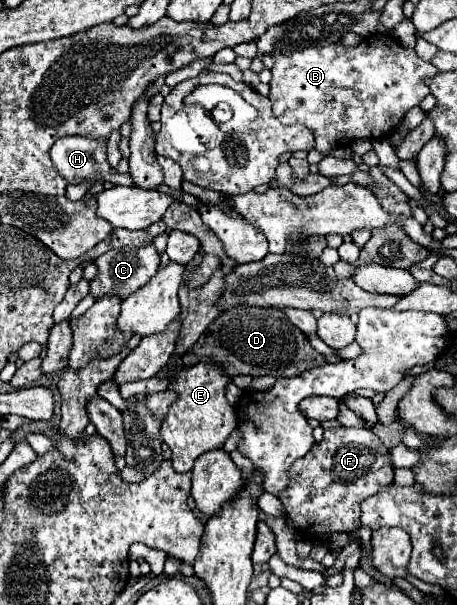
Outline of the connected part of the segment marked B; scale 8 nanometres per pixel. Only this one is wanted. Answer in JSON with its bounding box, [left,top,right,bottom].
[270,34,440,156]

